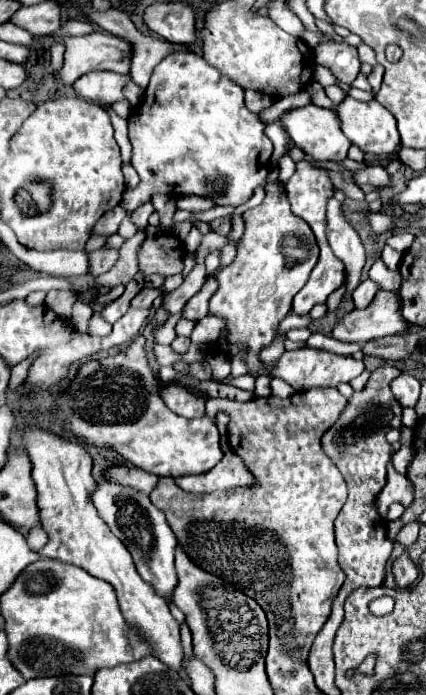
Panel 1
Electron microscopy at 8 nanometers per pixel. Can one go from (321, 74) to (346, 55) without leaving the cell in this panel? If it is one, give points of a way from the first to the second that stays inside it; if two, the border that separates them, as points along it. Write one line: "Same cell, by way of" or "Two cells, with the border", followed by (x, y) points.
Two cells, with the border (316, 64), (329, 68), (329, 70), (331, 70), (331, 72), (333, 73), (333, 76), (335, 76), (335, 78), (337, 78), (337, 80), (340, 81)

